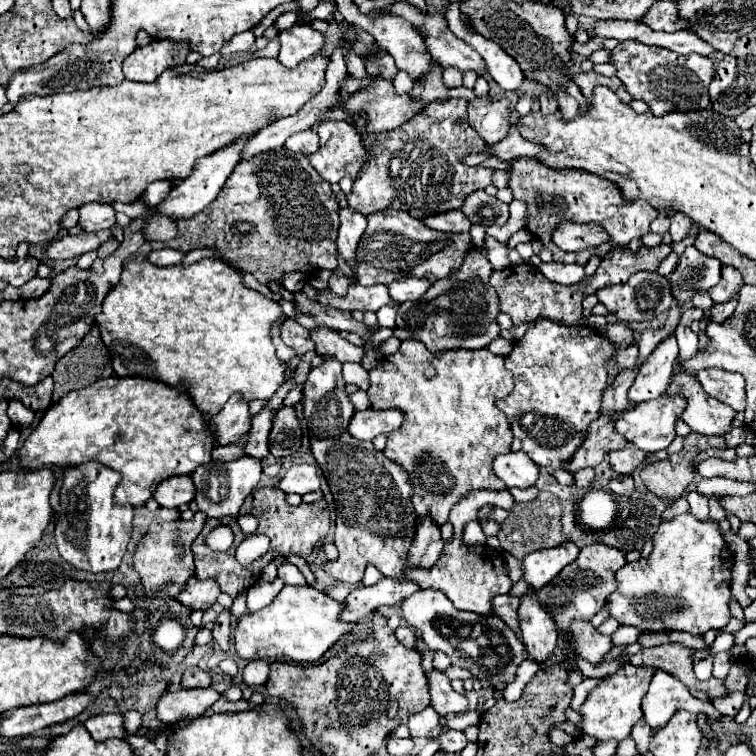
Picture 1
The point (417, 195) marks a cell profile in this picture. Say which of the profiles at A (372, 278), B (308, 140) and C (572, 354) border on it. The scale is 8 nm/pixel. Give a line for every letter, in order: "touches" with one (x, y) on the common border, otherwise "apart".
A: touches (397, 209)
B: apart
C: apart

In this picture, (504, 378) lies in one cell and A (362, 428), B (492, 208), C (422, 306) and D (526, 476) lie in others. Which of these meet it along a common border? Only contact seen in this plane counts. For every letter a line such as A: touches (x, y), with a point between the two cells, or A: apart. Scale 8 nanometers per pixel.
A: touches (392, 408)
B: apart
C: touches (443, 350)
D: touches (493, 470)

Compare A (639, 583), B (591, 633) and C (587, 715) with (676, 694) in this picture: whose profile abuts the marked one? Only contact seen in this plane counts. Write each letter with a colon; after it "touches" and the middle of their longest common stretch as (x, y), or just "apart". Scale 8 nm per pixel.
A: apart
B: apart
C: touches (645, 694)

